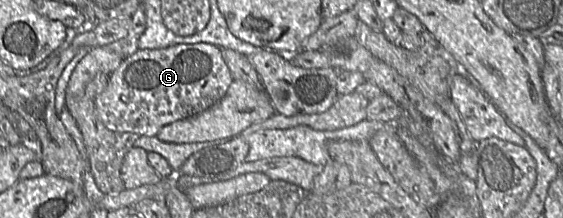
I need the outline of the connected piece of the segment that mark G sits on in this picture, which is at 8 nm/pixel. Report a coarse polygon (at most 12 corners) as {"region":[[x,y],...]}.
{"region":[[222,49],[138,50],[94,105],[107,129],[156,137],[218,102]]}

